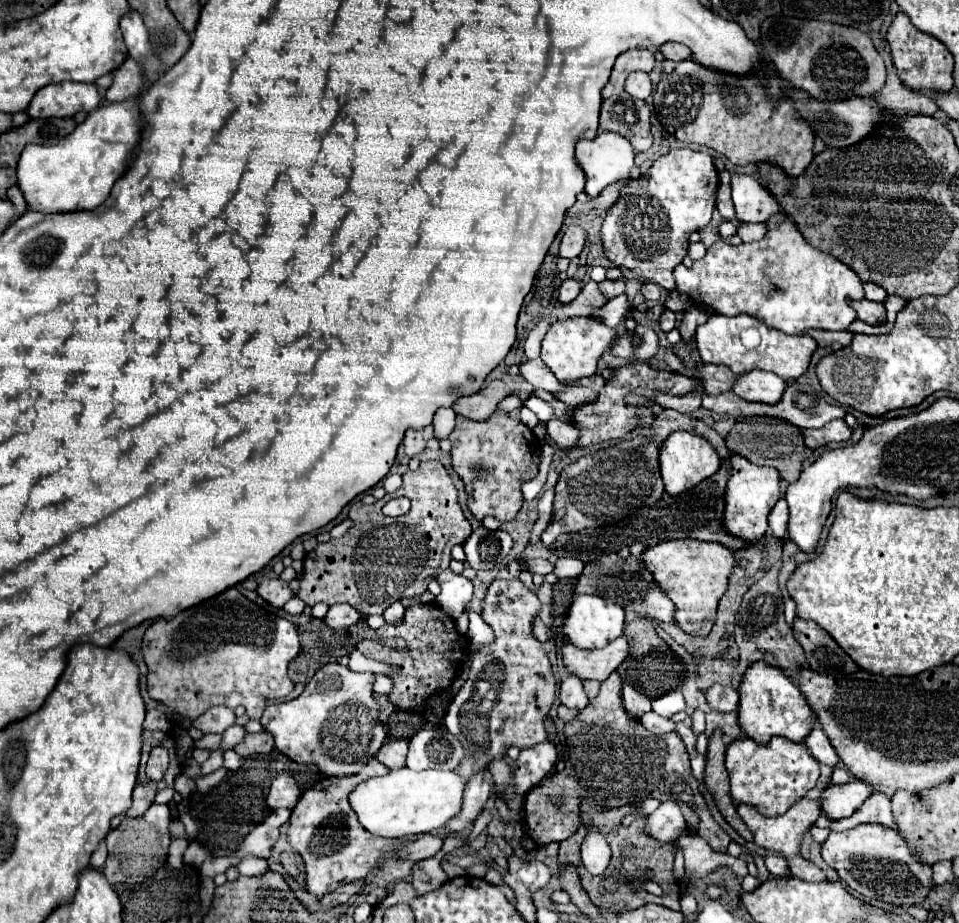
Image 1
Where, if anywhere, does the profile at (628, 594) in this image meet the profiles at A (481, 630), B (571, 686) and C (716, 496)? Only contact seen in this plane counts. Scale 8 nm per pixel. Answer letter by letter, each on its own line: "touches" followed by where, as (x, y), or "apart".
A: apart
B: apart
C: touches (601, 556)

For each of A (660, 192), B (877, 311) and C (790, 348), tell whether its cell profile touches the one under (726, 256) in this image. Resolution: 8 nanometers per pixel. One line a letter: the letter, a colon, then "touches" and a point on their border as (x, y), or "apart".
A: touches (672, 275)
B: touches (852, 306)
C: touches (761, 322)

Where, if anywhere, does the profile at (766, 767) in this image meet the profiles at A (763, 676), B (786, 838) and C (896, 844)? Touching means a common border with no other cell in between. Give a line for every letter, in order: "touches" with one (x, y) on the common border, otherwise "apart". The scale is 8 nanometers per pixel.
A: touches (774, 736)
B: touches (769, 815)
C: apart

